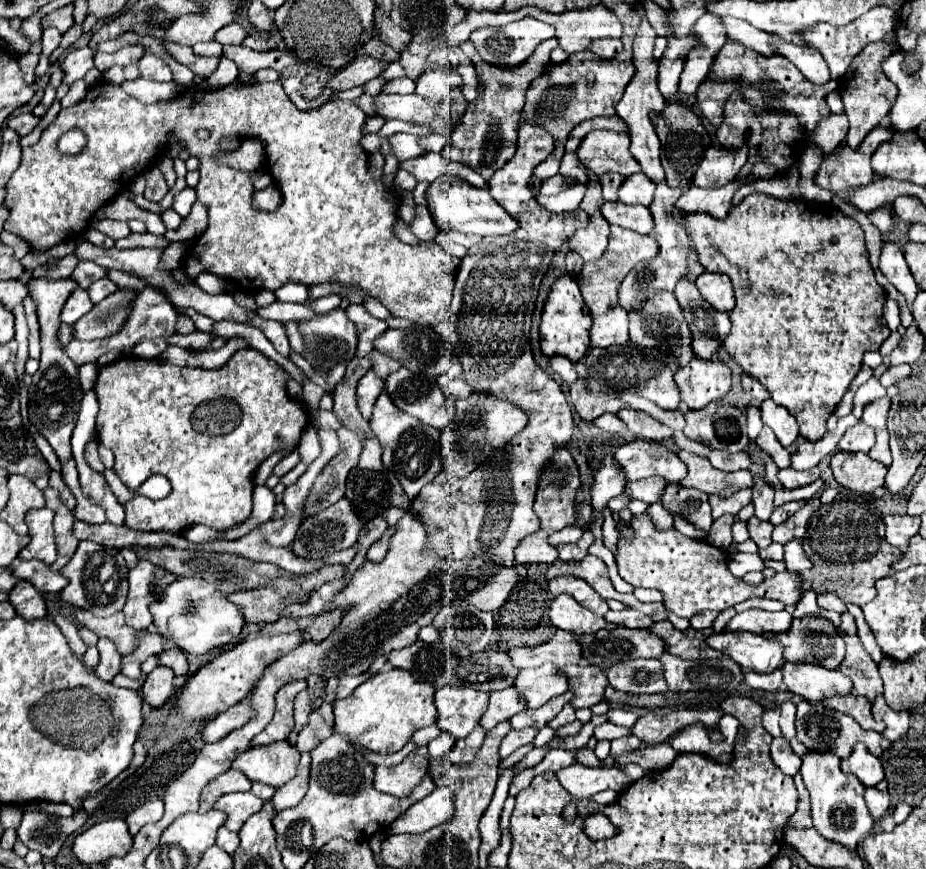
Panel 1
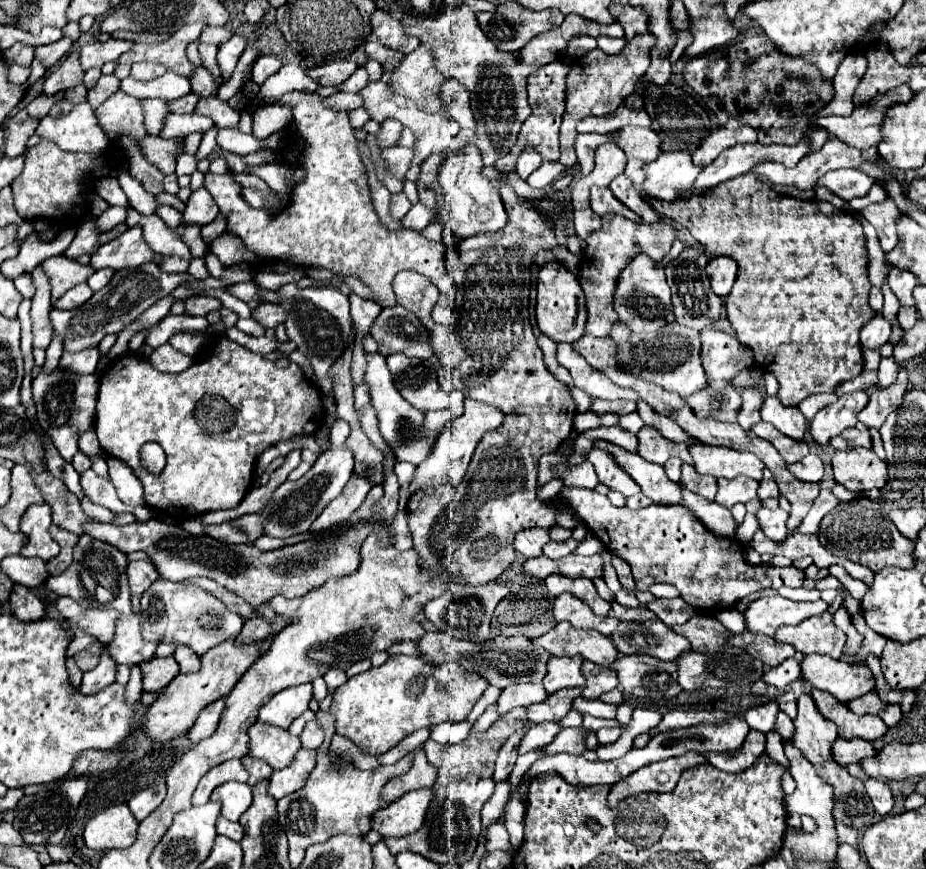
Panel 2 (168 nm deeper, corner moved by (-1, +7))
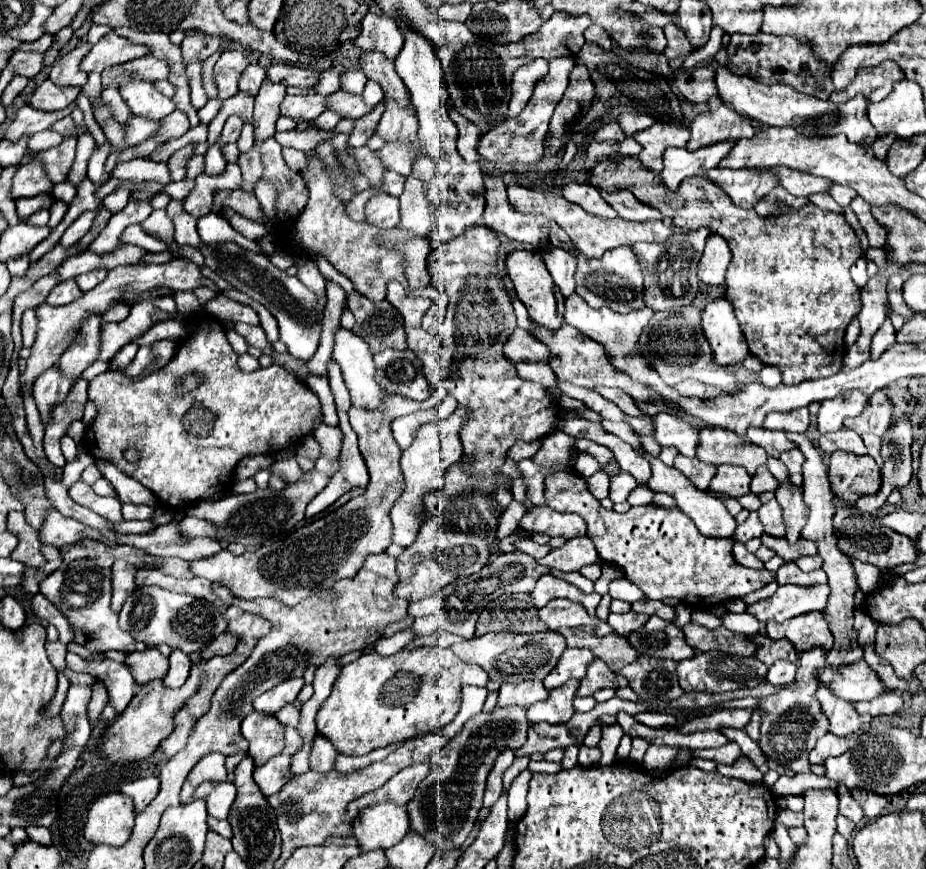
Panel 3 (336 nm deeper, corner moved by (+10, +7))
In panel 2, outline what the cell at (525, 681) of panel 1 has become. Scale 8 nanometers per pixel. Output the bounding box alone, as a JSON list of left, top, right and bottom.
[543,655,585,693]

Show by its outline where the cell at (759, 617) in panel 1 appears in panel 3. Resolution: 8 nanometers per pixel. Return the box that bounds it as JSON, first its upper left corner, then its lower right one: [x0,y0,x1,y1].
[746,585,828,623]

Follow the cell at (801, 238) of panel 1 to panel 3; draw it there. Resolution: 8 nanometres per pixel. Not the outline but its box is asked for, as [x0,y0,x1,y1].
[590,157,862,385]

